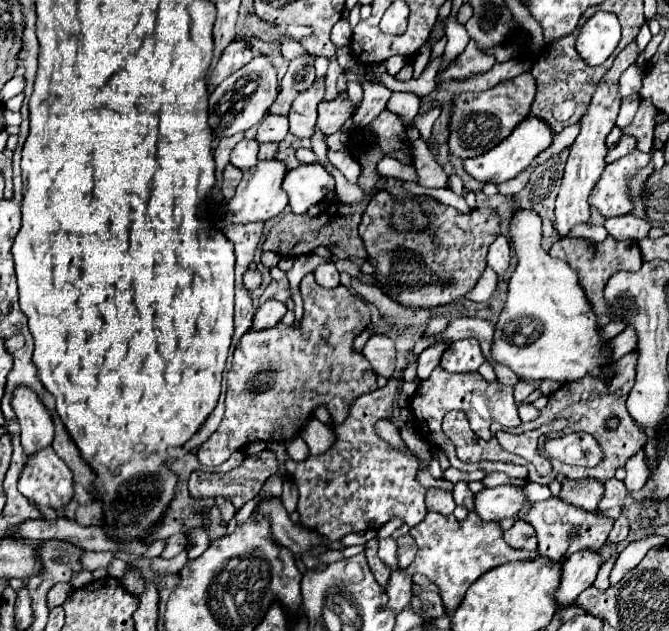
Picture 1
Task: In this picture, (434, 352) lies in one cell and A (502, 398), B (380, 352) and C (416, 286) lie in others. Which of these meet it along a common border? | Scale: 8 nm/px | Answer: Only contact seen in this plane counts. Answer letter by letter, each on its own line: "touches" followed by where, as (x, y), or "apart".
A: touches (430, 374)
B: apart
C: apart

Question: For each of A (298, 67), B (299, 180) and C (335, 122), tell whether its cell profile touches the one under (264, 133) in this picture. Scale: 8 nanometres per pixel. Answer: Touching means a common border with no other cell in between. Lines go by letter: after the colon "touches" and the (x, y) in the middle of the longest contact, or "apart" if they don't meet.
A: touches (277, 114)
B: apart
C: apart

